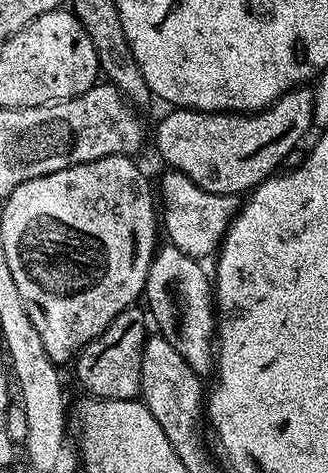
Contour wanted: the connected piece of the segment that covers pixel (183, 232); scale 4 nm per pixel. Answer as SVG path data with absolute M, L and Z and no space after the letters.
M166 170L159 183L159 207L161 214L161 227L166 240L185 255L197 260L206 260L220 248L230 223L241 209L243 199L240 194L211 193L203 191L197 184L188 179L182 172Z

